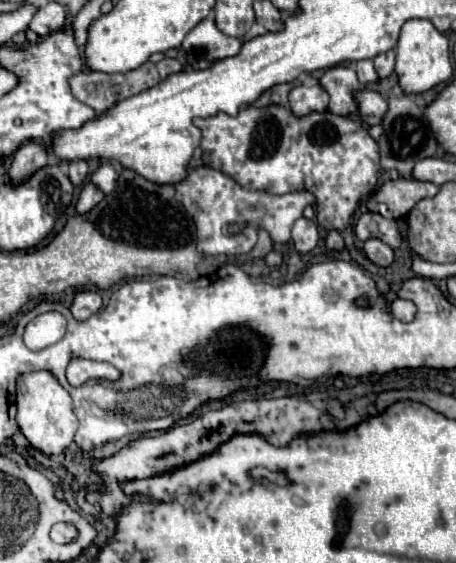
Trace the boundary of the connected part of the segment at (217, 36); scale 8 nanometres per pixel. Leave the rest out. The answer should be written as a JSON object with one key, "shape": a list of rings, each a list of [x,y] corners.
{"shape":[[[204,19],[186,35],[184,43],[180,45],[178,59],[182,61],[182,49],[184,49],[186,67],[206,69],[214,61],[236,55],[240,47],[242,43],[236,37],[224,35],[212,19]]]}

